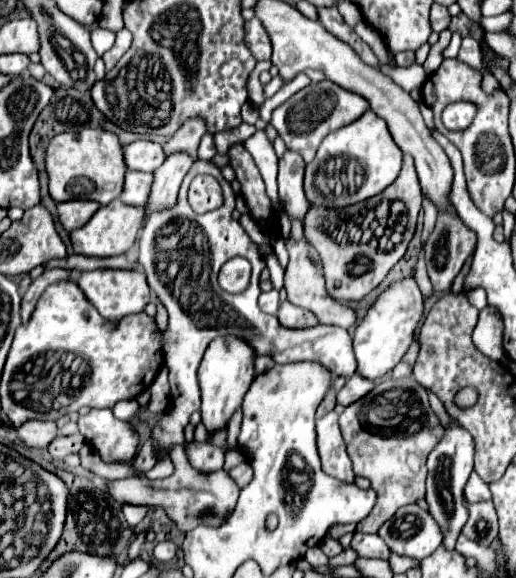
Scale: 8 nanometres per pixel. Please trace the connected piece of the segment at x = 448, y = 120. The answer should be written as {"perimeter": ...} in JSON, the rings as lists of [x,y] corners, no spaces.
{"perimeter":[[[456,102],[446,106],[446,110],[442,112],[442,120],[444,126],[450,130],[464,130],[470,126],[470,122],[474,120],[474,110],[476,106],[470,102]]]}

